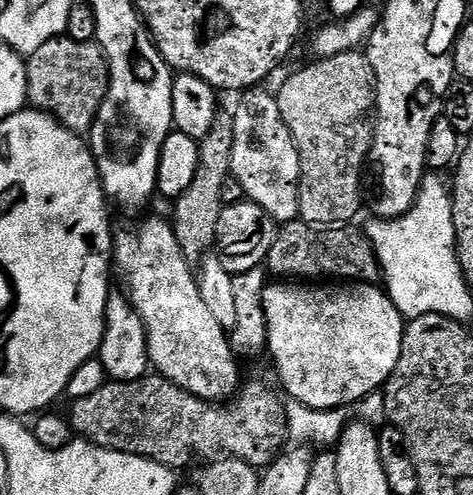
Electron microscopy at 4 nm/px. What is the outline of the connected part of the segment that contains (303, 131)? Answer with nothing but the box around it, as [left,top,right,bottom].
[275,52,375,225]

